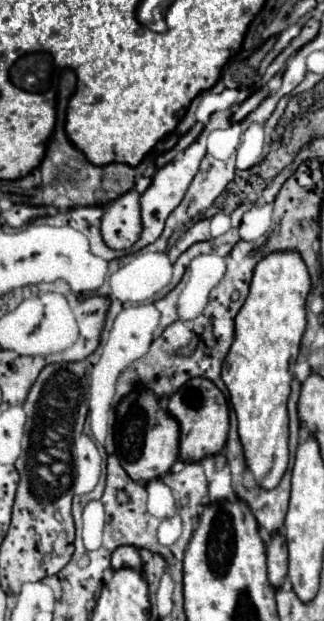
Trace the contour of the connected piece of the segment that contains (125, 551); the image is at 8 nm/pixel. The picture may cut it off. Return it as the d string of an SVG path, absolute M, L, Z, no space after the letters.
M122 545L112 553L112 567L114 569L122 569L122 567L132 567L132 569L140 569L142 567L142 559L136 547L132 545Z

